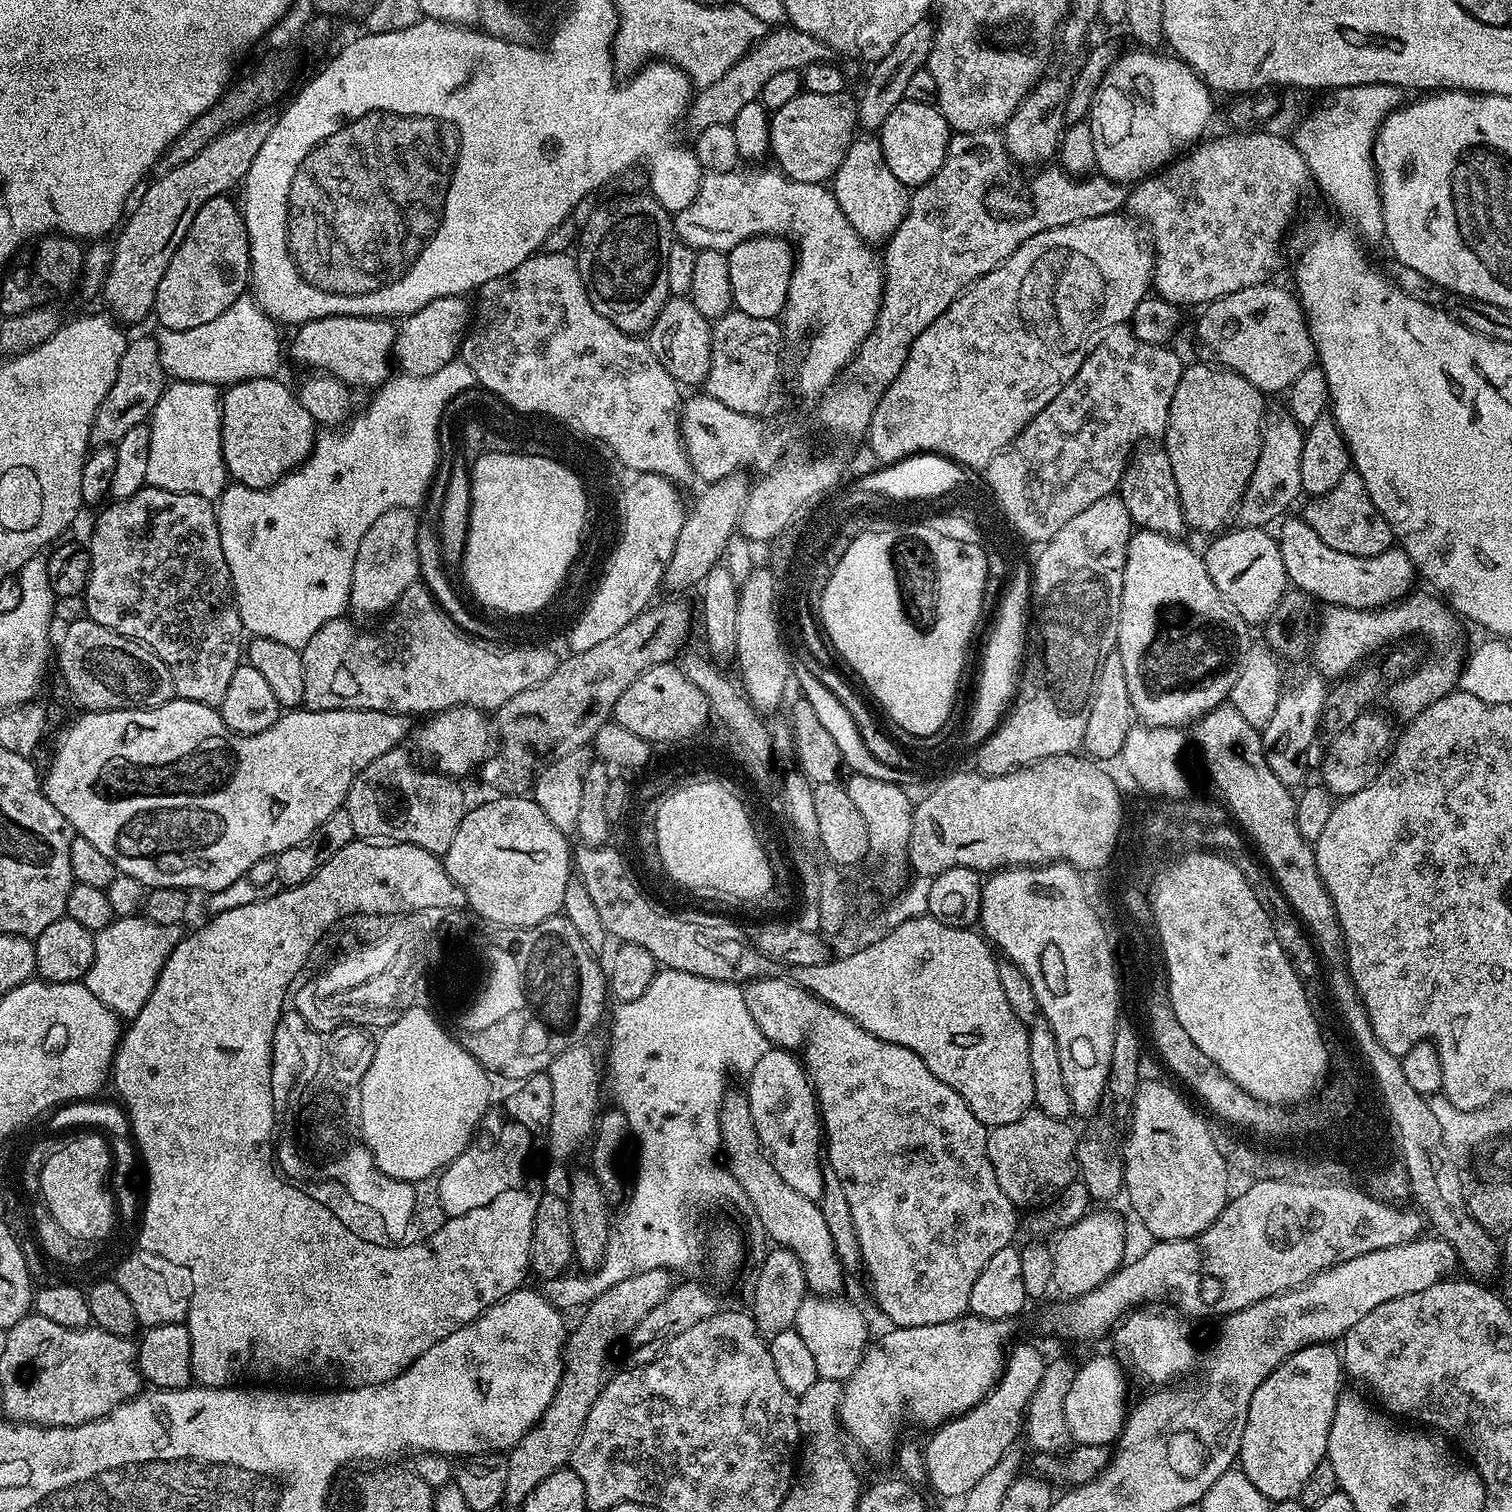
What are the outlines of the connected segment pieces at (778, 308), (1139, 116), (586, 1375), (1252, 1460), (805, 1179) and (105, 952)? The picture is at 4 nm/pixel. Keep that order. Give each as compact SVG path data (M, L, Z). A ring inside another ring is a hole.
M756 236L752 240L738 242L738 246L731 248L726 255L730 266L730 290L735 311L750 314L750 318L776 320L784 311L790 290L790 278L794 267L793 245L779 236Z
M1146 50L1135 51L1128 52L1125 56L1124 53L1117 55L1115 62L1109 66L1106 74L1100 80L1099 86L1096 87L1096 93L1092 99L1092 108L1088 111L1086 117L1090 130L1094 134L1094 154L1096 155L1096 168L1098 169L1099 175L1121 182L1129 182L1128 180L1139 182L1161 171L1161 169L1171 164L1181 154L1187 153L1190 146L1195 145L1205 135L1203 132L1207 130L1208 123L1212 120L1212 99L1214 99L1214 93L1205 84L1203 78L1189 64L1185 64L1184 61L1176 59L1175 55L1172 54L1167 54L1168 56L1156 56L1160 54L1151 54Z
M655 1268L634 1274L618 1286L610 1286L606 1294L598 1294L583 1309L584 1317L576 1324L576 1329L567 1333L564 1342L564 1373L558 1390L542 1418L510 1449L506 1459L506 1490L503 1503L519 1506L550 1474L565 1467L571 1461L574 1446L586 1426L586 1414L598 1398L604 1385L610 1379L608 1355L616 1343L623 1341L662 1302L674 1287L673 1273L667 1268Z
M1331 1343L1311 1344L1298 1350L1290 1358L1286 1358L1271 1372L1254 1390L1254 1398L1250 1398L1250 1410L1246 1414L1246 1430L1242 1430L1238 1467L1240 1471L1262 1490L1269 1502L1277 1500L1295 1500L1299 1497L1306 1478L1327 1457L1330 1426L1334 1418L1336 1403L1342 1391L1342 1356L1336 1352Z
M773 1047L766 1054L762 1054L758 1066L747 1077L748 1088L746 1095L750 1114L754 1118L754 1130L758 1130L758 1138L762 1142L768 1160L782 1174L782 1182L793 1188L798 1194L806 1198L819 1201L823 1192L822 1170L822 1121L818 1113L816 1093L812 1090L812 1082L808 1078L803 1063L796 1060L791 1051Z
M140 914L113 919L112 923L95 933L94 962L82 983L88 987L90 994L94 994L94 998L98 998L98 1002L102 1002L102 1006L109 1008L117 1018L124 1022L132 1021L142 1010L142 1006L146 1006L146 998L150 998L162 966L166 966L166 958L170 958L174 950L178 936L172 932L175 932L173 925L156 924Z

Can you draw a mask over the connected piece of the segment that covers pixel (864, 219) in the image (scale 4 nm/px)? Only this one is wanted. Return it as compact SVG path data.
M860 134L853 139L846 158L842 158L842 166L838 166L830 181L830 187L838 206L842 206L842 214L846 214L846 222L850 222L856 233L873 246L887 241L908 213L909 189L898 182L890 166L886 166L882 146L875 135Z

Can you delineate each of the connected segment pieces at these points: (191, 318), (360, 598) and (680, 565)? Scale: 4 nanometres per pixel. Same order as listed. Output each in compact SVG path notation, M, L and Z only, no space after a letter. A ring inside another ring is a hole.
M227 195L215 196L206 201L193 218L190 227L179 244L174 258L170 260L167 270L162 274L162 282L158 282L154 317L165 331L181 332L193 329L194 326L212 322L224 313L230 305L242 296L248 288L251 273L251 248L248 232L245 230L241 209Z
M393 508L384 512L366 530L354 558L354 574L350 586L348 603L351 611L361 612L364 616L387 613L396 603L396 597L417 583L420 575L418 550L416 549L417 513L411 508Z
M743 475L727 476L721 480L713 480L707 485L708 488L696 500L696 505L691 505L684 518L684 525L676 539L674 554L664 571L663 587L668 588L692 588L695 589L710 574L710 570L717 567L724 560L724 551L726 542L737 535L738 525L740 523L740 511L743 510L745 502L748 501L750 485L743 480Z

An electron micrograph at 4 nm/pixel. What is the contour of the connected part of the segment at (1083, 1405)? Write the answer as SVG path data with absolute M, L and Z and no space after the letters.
M1115 1355L1096 1356L1083 1367L1076 1368L1076 1377L1071 1383L1070 1394L1066 1397L1065 1414L1067 1425L1076 1444L1106 1444L1111 1445L1119 1440L1124 1429L1124 1421L1130 1411L1128 1404L1128 1380L1124 1377L1125 1369Z

